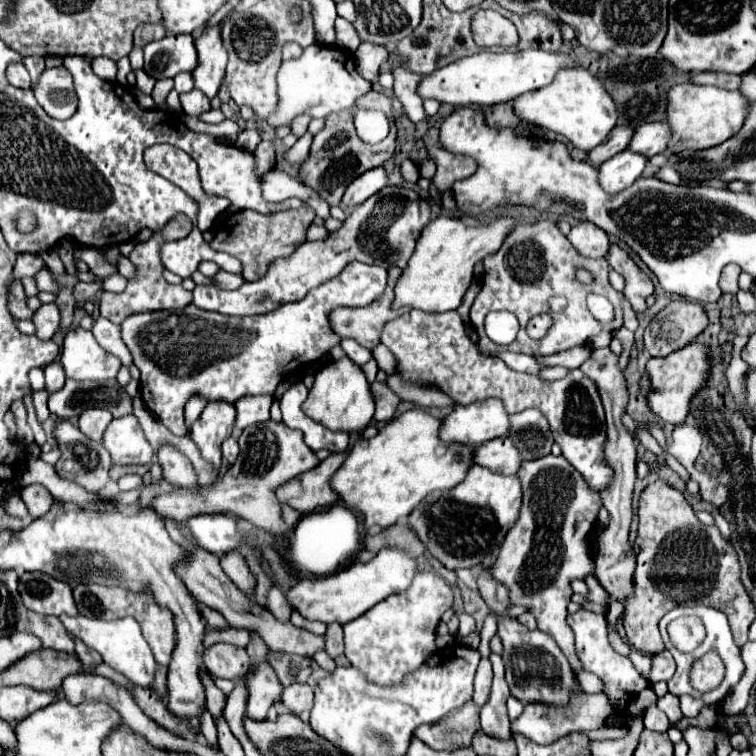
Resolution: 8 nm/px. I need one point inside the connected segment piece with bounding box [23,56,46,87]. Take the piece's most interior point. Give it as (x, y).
(35, 65)

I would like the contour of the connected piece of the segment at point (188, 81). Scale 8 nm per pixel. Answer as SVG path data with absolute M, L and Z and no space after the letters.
M182 72L182 74L178 74L178 76L174 78L174 90L176 90L178 94L190 92L192 88L194 88L194 82L192 82L192 74L188 74L188 72Z

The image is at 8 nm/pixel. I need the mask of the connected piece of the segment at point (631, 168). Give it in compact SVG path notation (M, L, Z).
M622 150L620 154L612 156L598 168L598 178L604 190L608 192L620 192L634 184L636 178L642 176L642 170L646 166L648 158L640 152Z

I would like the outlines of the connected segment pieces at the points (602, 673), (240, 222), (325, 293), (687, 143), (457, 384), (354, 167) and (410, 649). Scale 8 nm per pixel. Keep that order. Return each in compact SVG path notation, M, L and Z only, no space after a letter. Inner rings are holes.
M578 610L576 614L568 614L568 624L574 632L576 654L582 662L584 670L594 672L598 678L604 680L604 692L620 710L624 710L628 714L642 714L646 710L646 706L656 702L656 694L652 692L650 682L640 672L636 672L630 658L620 656L612 648L612 644L608 640L608 628L606 628L604 614L596 614L590 610Z
M240 210L232 214L230 226L216 232L212 240L212 248L218 252L226 252L242 262L242 276L246 280L260 280L268 264L280 256L292 254L296 246L304 244L304 232L312 224L312 212L310 210L294 210L294 212L272 212L272 214L260 214L254 210Z
M350 262L332 282L324 282L324 286L310 290L300 302L282 306L272 314L224 318L194 304L180 310L140 312L120 324L122 340L142 372L140 384L148 392L146 406L174 436L186 436L184 404L192 394L204 394L208 400L226 400L230 404L248 394L274 394L288 370L292 374L304 366L304 360L306 366L320 360L340 342L332 330L330 312L342 306L360 308L372 304L384 292L386 282L386 268Z
M678 84L668 92L668 124L672 126L672 142L668 150L704 150L732 138L750 112L750 100L740 90L724 90L718 86Z
M410 310L396 320L386 322L382 330L382 344L396 356L396 370L400 380L414 386L432 386L448 394L456 404L472 404L486 398L500 398L510 414L526 408L538 408L550 422L556 444L562 448L562 456L584 476L588 486L602 490L612 470L602 454L606 440L606 420L602 398L594 380L582 370L572 370L566 378L544 382L538 376L520 374L510 370L500 358L482 356L478 346L468 338L464 322L458 312L430 314L422 310Z
M368 92L364 94L364 98L360 98L358 102L360 108L374 108L374 110L382 110L388 118L390 118L390 134L380 142L380 144L366 144L356 136L354 124L350 120L350 114L330 114L326 118L324 128L314 136L312 148L310 148L310 156L304 162L304 166L300 166L300 180L314 188L330 206L338 206L348 184L358 178L360 174L364 174L370 168L382 166L386 160L390 160L394 156L394 148L396 148L396 124L394 124L394 114L392 114L392 106L390 106L390 98L384 92Z
M420 572L402 594L392 594L356 622L344 624L344 656L368 682L378 686L400 686L436 652L436 628L442 614L452 608L450 584L430 572Z

